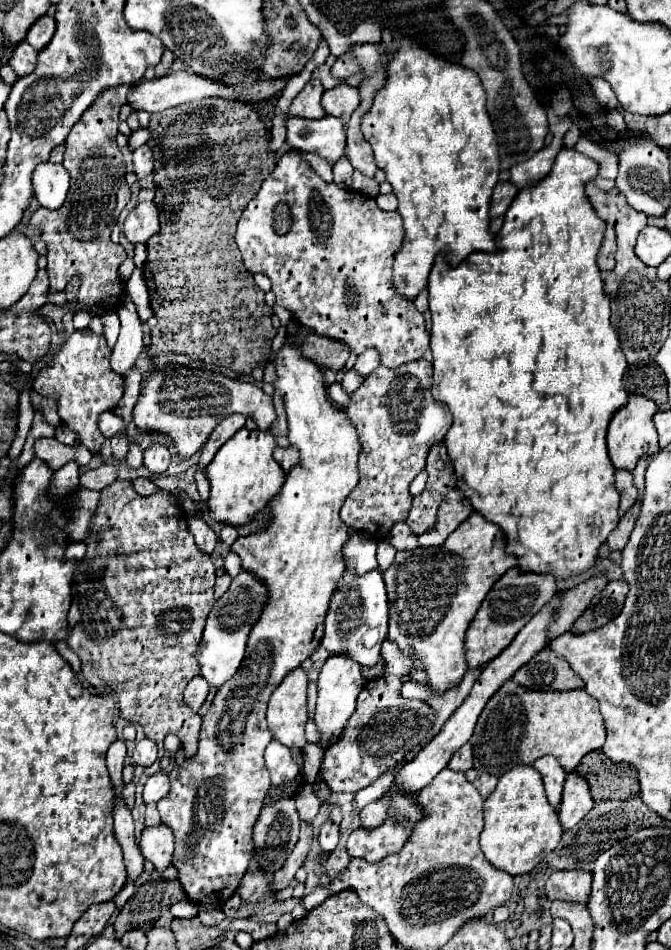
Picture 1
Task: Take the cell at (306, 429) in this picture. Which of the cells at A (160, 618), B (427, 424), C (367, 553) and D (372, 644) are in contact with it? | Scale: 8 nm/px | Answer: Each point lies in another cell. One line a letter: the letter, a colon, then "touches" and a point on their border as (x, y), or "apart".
A: touches (197, 740)
B: touches (357, 467)
C: touches (343, 553)
D: touches (327, 608)

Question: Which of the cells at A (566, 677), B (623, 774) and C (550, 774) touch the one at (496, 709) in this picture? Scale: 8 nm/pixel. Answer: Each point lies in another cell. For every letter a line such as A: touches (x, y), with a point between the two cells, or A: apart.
A: touches (544, 690)
B: touches (586, 754)
C: touches (554, 758)

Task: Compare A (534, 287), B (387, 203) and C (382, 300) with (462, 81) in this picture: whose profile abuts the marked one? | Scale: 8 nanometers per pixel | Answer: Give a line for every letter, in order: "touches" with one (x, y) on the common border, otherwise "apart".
A: touches (461, 262)
B: touches (397, 200)
C: touches (394, 260)

